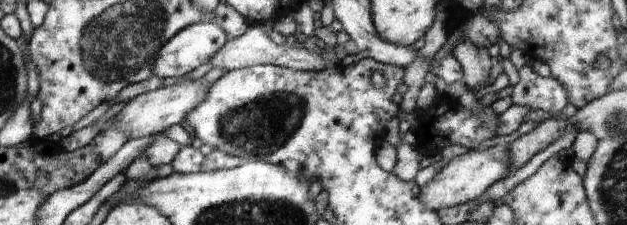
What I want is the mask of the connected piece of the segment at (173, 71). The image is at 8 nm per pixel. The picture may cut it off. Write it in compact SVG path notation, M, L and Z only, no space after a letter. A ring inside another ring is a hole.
M216 24L190 25L162 46L154 62L154 76L160 80L168 76L182 78L206 64L224 44L226 36Z

